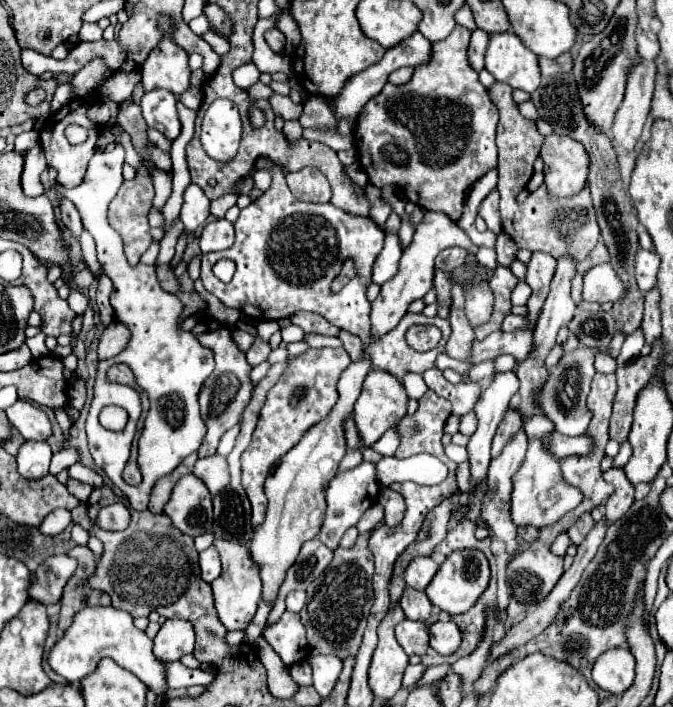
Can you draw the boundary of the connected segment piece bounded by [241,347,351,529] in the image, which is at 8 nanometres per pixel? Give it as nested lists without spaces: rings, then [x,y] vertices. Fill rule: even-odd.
[[[343,347],[341,349],[307,349],[303,355],[289,361],[281,379],[267,393],[253,439],[241,455],[241,469],[243,469],[241,481],[253,507],[253,519],[251,519],[253,529],[257,529],[265,519],[267,497],[263,493],[263,485],[271,467],[287,451],[291,451],[315,423],[319,423],[321,419],[329,415],[329,411],[333,409],[333,403],[337,403],[339,399],[337,381],[341,373],[349,367],[349,361],[351,359]]]

